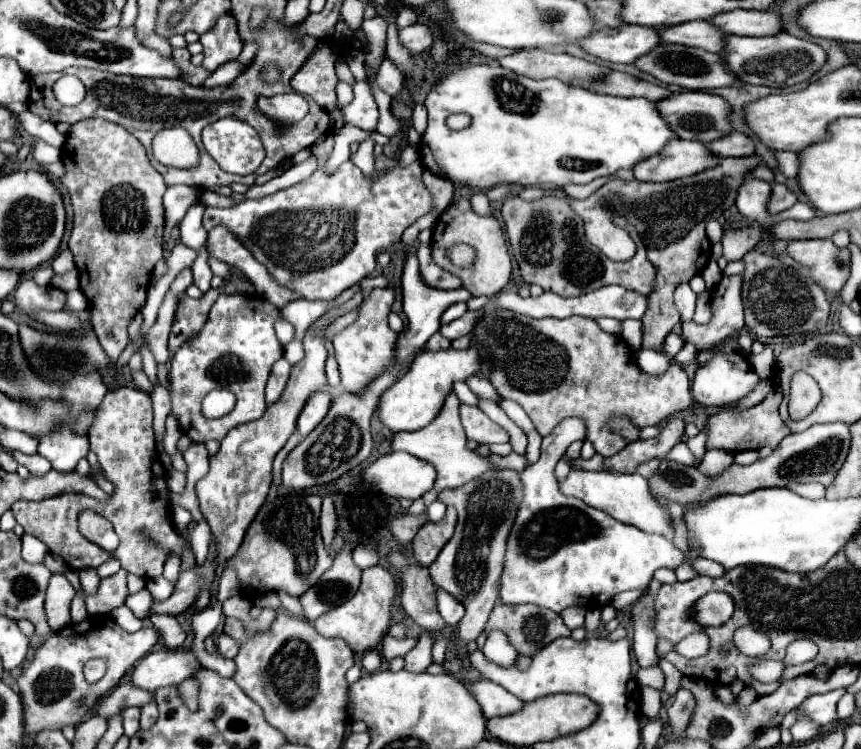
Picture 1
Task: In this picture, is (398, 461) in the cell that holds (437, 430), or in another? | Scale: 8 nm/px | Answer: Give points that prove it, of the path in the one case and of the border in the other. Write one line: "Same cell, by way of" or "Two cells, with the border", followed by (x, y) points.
Two cells, with the border (391, 452), (405, 451), (433, 465), (433, 468), (436, 470), (436, 480), (434, 481), (434, 486), (423, 498)

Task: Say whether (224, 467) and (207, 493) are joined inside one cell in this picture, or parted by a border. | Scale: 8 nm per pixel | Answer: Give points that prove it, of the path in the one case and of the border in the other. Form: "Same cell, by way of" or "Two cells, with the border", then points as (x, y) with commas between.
Same cell, by way of (207, 492)

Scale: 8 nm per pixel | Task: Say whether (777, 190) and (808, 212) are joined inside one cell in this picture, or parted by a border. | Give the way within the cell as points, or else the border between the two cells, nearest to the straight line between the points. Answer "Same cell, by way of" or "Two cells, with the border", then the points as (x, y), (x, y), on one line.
Two cells, with the border (770, 217), (777, 215), (778, 213), (785, 211), (786, 209), (792, 208), (792, 205), (795, 205), (798, 202)

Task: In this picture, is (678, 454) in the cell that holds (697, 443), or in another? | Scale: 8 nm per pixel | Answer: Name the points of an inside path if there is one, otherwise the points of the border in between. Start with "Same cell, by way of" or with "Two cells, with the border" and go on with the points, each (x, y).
Two cells, with the border (686, 443), (689, 449), (692, 451), (692, 453), (694, 453), (694, 456), (697, 459), (700, 459), (701, 461)

